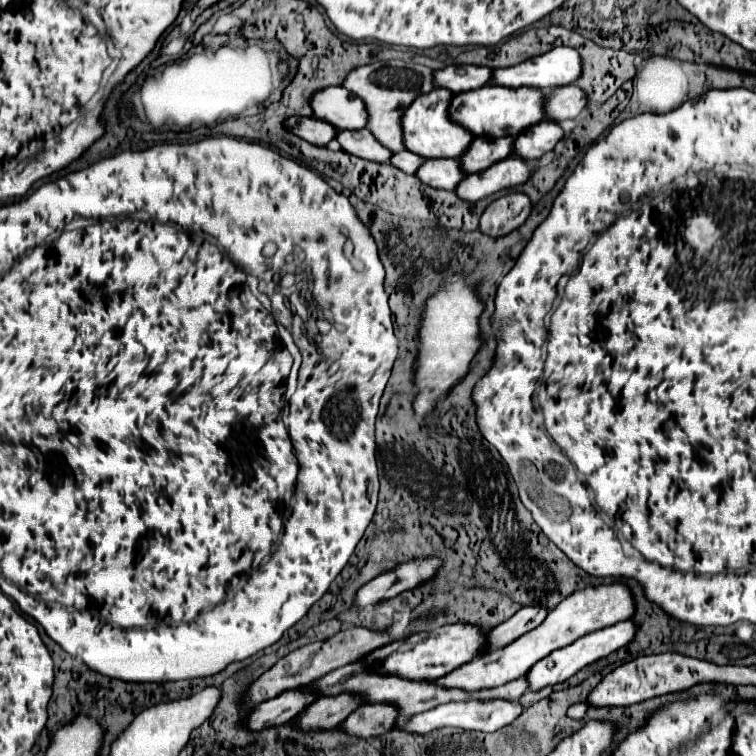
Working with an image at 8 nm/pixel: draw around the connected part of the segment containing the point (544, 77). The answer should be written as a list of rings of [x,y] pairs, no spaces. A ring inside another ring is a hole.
[[[557,46],[517,66],[493,70],[493,84],[509,88],[533,86],[549,92],[553,88],[573,84],[581,72],[583,66],[579,52],[571,46]]]

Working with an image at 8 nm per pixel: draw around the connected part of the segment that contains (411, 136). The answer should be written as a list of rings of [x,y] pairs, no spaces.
[[[439,88],[429,94],[419,96],[405,110],[405,114],[403,114],[403,140],[405,140],[407,150],[411,150],[423,158],[459,158],[465,154],[467,146],[471,146],[475,136],[449,118],[451,98],[453,98],[451,90]]]

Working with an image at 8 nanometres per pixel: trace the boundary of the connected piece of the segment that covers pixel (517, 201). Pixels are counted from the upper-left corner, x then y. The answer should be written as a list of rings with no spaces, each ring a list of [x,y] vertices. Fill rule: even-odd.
[[[511,192],[493,200],[481,216],[479,230],[489,236],[505,236],[519,228],[531,214],[531,200],[523,192]]]

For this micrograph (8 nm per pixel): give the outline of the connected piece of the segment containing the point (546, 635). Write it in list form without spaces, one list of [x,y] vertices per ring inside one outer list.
[[[621,582],[601,584],[595,588],[589,586],[589,588],[577,590],[575,594],[571,594],[569,598],[559,602],[559,606],[555,610],[551,610],[549,616],[537,628],[533,628],[527,634],[523,634],[521,638],[513,640],[505,648],[485,652],[483,656],[475,658],[473,662],[463,664],[461,668],[453,670],[451,674],[439,678],[437,684],[447,686],[447,688],[455,686],[455,688],[463,688],[463,690],[483,690],[483,688],[501,686],[505,682],[511,682],[511,680],[527,674],[527,670],[531,670],[531,666],[535,662],[543,660],[553,650],[569,646],[577,638],[581,638],[593,630],[611,626],[625,618],[633,618],[633,614],[635,614],[635,598],[633,598],[631,590]]]

